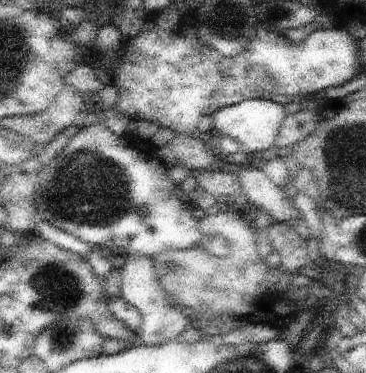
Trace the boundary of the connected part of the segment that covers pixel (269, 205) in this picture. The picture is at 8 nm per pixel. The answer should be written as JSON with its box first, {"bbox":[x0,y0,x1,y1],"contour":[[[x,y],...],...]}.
{"bbox":[236,168,312,243],"contour":[[[246,168],[238,171],[236,176],[241,181],[242,194],[257,209],[262,209],[272,217],[274,222],[286,224],[293,228],[306,243],[312,237],[312,231],[306,224],[304,216],[284,192],[283,186],[276,185],[260,168]]]}

